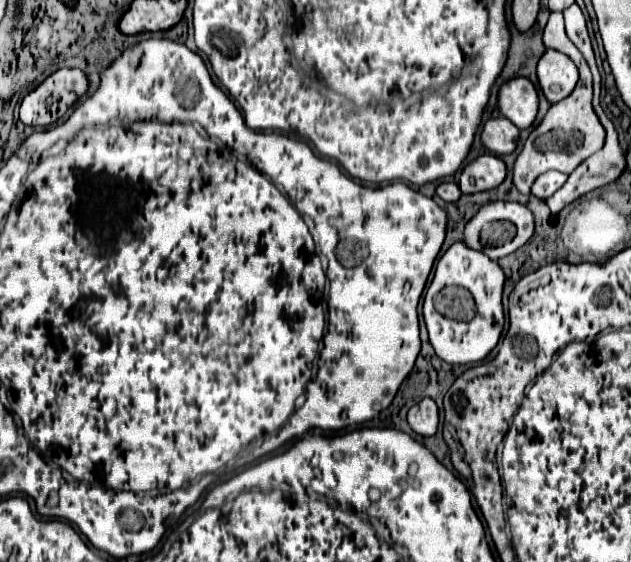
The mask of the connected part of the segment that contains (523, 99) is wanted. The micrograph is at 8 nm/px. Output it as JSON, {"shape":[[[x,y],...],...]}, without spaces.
{"shape":[[[528,78],[508,80],[498,92],[498,106],[520,130],[530,128],[538,114],[538,92]]]}

